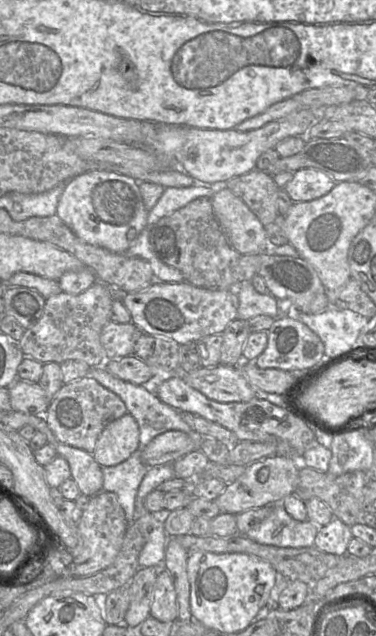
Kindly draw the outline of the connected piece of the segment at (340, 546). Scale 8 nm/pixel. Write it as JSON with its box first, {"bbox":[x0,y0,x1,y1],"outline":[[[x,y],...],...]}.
{"bbox":[314,518,352,556],"outline":[[[333,518],[326,526],[319,527],[314,547],[329,554],[343,556],[347,554],[347,547],[352,538],[350,526]]]}

